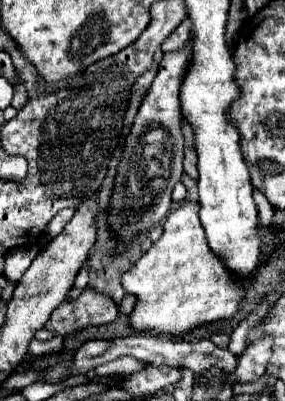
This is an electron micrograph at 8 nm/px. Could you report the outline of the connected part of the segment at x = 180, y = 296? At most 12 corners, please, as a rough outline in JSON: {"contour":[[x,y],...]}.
{"contour":[[195,202],[121,276],[129,326],[185,336],[245,294]]}

